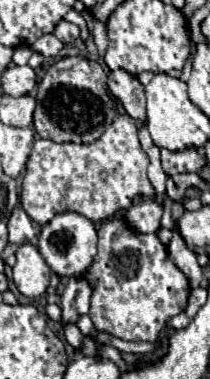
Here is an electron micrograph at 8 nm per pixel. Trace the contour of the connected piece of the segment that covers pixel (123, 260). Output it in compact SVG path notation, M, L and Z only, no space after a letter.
M122 216L100 224L98 254L88 270L88 278L96 282L88 312L94 328L134 342L156 342L168 320L186 308L190 294L188 278L168 258L158 234L138 234Z

